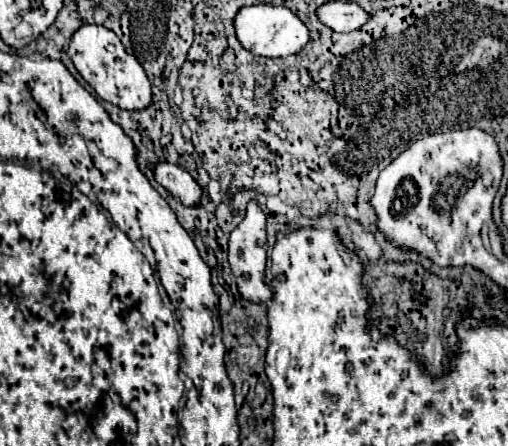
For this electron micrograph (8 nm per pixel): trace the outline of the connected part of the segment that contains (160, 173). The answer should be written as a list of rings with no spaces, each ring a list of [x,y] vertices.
[[[157,162],[153,166],[153,174],[163,188],[167,188],[175,198],[181,200],[181,204],[193,206],[199,202],[201,186],[181,166],[169,164],[169,162]]]

